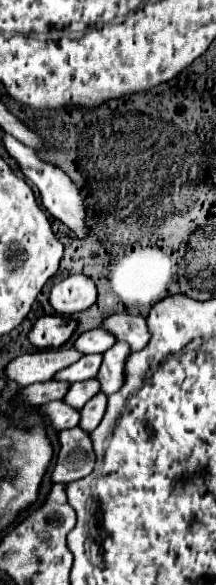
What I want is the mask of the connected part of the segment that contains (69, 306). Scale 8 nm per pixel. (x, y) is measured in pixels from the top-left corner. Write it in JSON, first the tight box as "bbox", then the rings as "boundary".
{"bbox":[50,275,98,315],"boundary":[[[70,275],[64,281],[56,283],[50,293],[50,305],[60,315],[74,315],[96,303],[98,291],[94,279],[86,275]]]}

